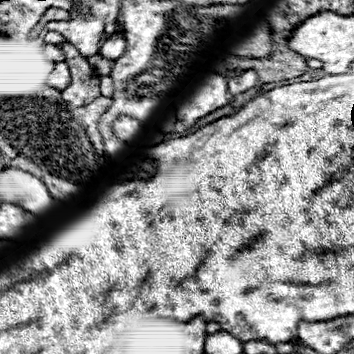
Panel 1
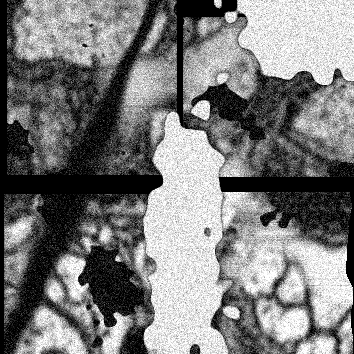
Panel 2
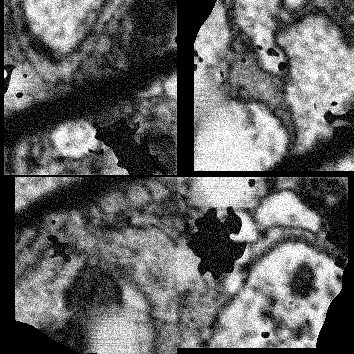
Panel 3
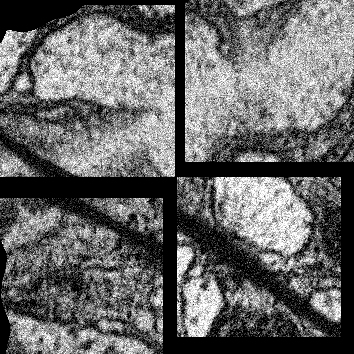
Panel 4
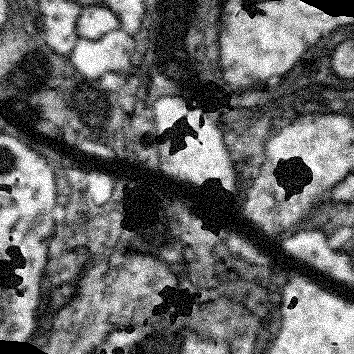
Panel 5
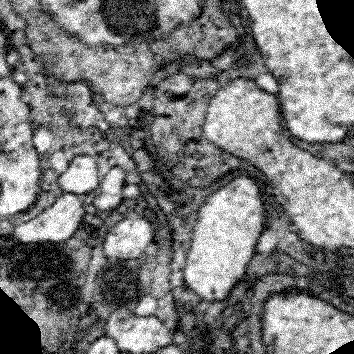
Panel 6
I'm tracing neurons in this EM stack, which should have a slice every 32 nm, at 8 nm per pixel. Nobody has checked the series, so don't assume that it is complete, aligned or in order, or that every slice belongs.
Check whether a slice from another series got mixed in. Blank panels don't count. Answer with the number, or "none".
1

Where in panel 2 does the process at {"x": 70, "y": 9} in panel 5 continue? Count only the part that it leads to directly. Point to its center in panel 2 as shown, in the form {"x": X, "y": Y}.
{"x": 282, "y": 324}

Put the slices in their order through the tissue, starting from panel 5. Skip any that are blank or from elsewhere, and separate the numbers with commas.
5, 4, 2, 3, 6

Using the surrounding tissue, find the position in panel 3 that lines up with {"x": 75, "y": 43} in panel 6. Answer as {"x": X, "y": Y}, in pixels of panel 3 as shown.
{"x": 158, "y": 316}

